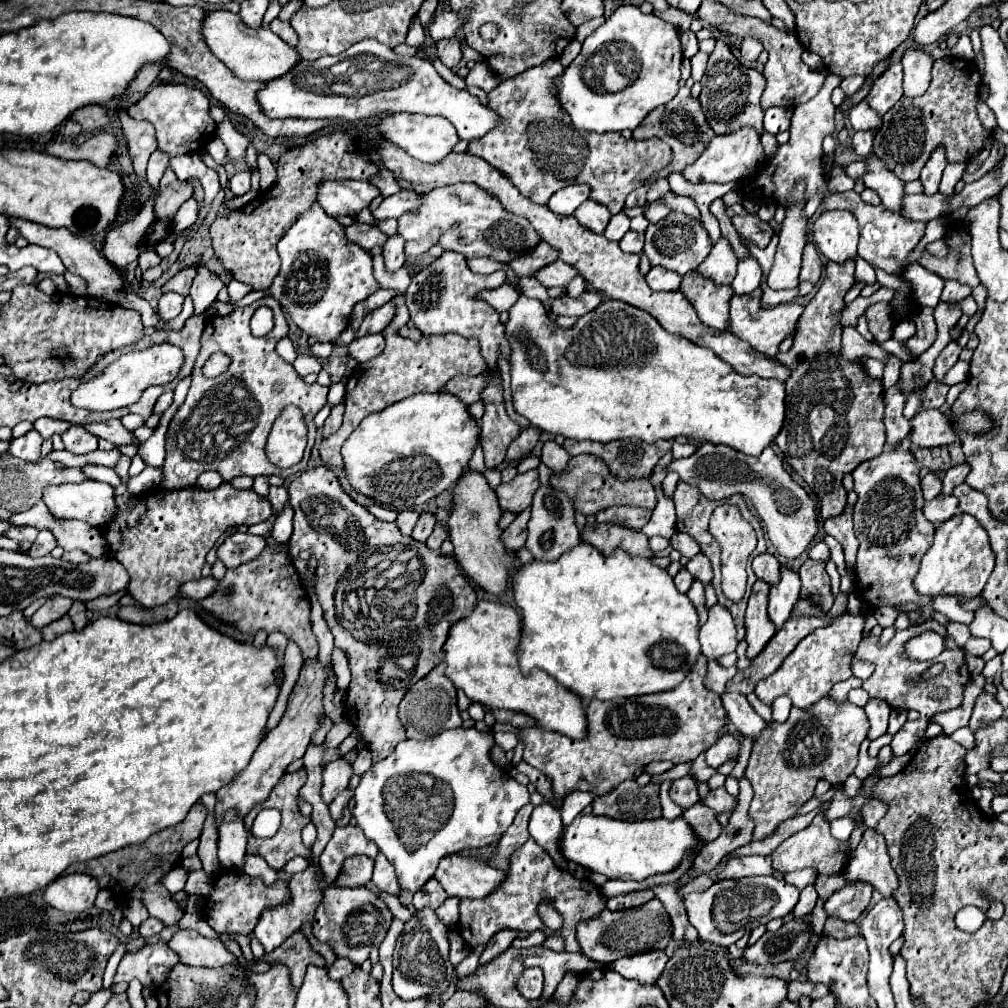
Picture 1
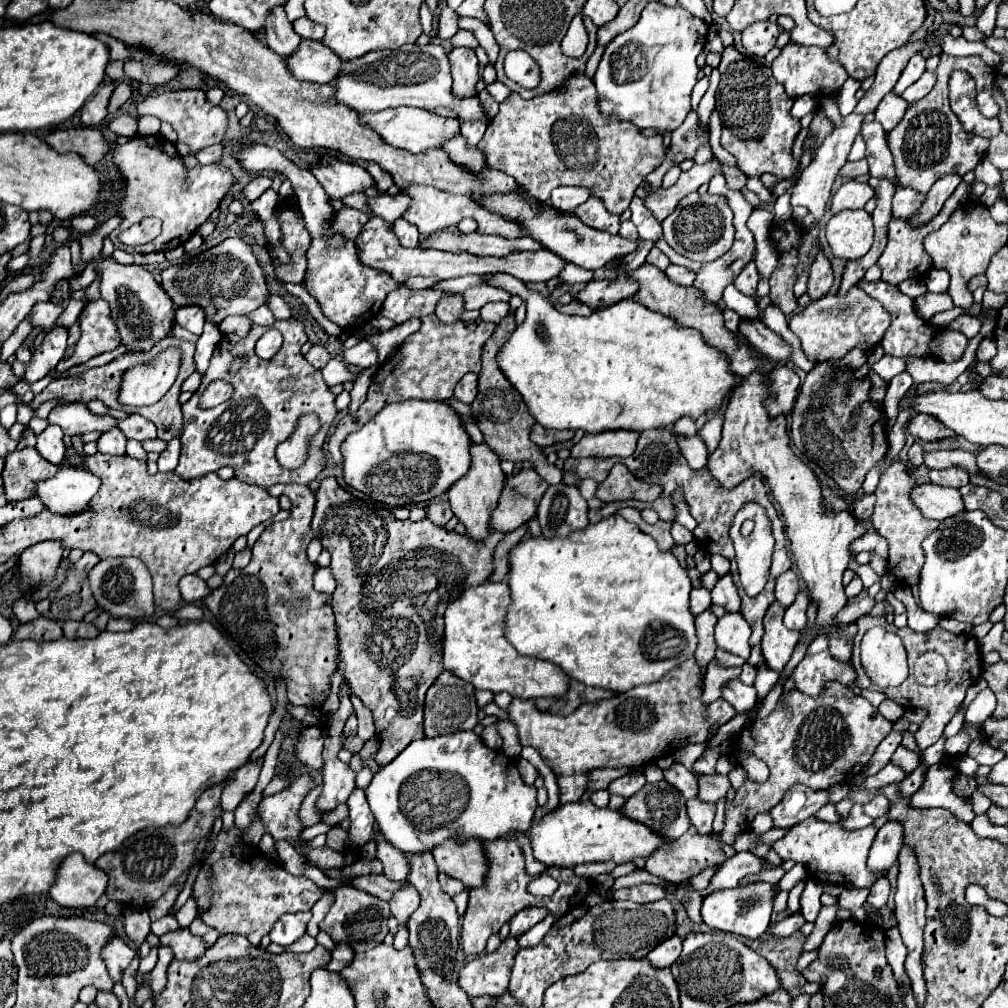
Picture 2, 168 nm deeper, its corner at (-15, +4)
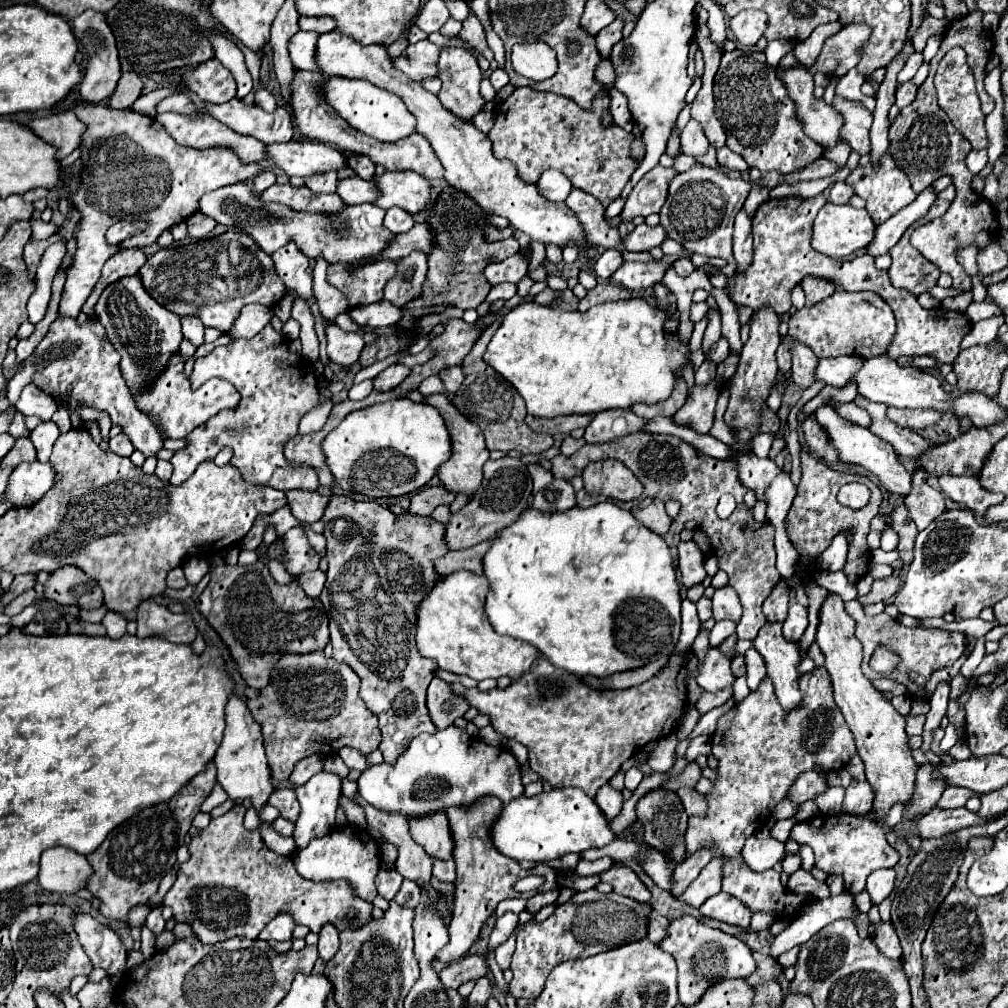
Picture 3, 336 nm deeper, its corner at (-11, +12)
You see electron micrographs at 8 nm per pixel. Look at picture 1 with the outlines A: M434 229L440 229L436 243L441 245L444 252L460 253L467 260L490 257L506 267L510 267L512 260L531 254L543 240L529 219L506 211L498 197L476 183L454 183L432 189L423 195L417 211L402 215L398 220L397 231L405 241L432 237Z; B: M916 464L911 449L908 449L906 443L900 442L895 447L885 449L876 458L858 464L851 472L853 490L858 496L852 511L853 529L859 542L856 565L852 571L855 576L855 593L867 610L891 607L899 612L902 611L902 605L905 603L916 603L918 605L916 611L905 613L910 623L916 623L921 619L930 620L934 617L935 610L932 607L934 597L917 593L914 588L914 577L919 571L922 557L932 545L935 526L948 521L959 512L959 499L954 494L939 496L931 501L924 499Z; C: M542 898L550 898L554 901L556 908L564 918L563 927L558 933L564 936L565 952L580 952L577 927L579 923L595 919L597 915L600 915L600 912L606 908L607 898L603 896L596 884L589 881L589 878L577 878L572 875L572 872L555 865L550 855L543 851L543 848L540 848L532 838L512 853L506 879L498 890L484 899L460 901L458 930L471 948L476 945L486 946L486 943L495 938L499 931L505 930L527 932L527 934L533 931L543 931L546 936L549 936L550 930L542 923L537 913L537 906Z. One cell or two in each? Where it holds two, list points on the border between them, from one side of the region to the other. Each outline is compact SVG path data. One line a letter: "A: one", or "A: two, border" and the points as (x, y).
A: one
B: two, border (927, 501), (923, 505), (922, 511), (935, 525)
C: one

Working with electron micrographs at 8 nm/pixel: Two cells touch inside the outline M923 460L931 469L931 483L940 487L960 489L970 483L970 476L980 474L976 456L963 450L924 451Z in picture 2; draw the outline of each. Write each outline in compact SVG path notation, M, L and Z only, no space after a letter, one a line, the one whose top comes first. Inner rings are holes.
M963 450L924 451L922 457L925 465L931 470L962 467L970 471L970 476L980 474L976 456L971 452Z
M962 467L936 469L930 471L929 478L934 485L960 489L970 483L970 471Z

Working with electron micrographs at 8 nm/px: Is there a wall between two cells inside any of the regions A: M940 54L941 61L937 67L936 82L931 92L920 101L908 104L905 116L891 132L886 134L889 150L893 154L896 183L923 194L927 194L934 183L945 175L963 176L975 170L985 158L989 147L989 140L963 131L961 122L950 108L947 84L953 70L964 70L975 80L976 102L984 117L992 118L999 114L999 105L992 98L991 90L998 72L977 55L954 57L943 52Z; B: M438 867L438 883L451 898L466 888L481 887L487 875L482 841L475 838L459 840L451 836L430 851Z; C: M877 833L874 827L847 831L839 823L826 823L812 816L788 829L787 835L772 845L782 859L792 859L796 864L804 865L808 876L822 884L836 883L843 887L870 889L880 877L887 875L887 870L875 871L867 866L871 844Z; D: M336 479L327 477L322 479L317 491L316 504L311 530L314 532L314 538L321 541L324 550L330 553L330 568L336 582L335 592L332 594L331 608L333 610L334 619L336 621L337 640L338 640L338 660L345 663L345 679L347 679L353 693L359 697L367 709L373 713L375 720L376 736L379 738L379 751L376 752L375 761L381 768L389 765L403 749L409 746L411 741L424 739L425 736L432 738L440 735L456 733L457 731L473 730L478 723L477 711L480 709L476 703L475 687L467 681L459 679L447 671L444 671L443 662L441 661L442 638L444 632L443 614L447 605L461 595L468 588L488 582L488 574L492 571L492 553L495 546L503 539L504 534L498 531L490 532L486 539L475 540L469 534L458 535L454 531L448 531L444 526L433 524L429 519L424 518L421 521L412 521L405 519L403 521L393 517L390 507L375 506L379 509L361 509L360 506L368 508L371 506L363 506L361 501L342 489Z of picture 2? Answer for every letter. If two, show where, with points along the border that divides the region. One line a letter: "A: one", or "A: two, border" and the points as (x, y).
A: one
B: two, border (439, 872), (457, 878), (466, 887)
C: one
D: two, border (444, 671), (428, 687), (425, 694), (423, 732), (426, 735)

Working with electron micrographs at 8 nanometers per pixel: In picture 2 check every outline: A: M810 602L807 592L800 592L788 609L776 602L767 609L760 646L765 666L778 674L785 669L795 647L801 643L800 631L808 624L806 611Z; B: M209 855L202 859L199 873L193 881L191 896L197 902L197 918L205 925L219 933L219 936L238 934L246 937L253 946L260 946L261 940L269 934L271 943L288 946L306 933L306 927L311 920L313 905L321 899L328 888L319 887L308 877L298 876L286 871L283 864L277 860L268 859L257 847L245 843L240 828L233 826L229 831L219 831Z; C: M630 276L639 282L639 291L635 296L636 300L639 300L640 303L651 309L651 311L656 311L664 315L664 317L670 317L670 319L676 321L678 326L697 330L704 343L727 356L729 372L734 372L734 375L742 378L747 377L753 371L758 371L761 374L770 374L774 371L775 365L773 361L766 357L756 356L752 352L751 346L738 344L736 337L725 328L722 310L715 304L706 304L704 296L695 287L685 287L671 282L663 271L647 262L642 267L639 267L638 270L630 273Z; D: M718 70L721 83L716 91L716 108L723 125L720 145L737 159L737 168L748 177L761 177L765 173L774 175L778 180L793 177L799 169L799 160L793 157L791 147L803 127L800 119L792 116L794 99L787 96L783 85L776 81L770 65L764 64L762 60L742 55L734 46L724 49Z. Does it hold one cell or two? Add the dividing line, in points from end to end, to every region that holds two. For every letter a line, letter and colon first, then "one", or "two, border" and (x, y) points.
A: two, border (786, 609), (783, 613), (783, 624), (788, 629), (794, 629), (799, 632)
B: two, border (309, 912), (284, 913), (272, 925), (268, 933)
C: one
D: one

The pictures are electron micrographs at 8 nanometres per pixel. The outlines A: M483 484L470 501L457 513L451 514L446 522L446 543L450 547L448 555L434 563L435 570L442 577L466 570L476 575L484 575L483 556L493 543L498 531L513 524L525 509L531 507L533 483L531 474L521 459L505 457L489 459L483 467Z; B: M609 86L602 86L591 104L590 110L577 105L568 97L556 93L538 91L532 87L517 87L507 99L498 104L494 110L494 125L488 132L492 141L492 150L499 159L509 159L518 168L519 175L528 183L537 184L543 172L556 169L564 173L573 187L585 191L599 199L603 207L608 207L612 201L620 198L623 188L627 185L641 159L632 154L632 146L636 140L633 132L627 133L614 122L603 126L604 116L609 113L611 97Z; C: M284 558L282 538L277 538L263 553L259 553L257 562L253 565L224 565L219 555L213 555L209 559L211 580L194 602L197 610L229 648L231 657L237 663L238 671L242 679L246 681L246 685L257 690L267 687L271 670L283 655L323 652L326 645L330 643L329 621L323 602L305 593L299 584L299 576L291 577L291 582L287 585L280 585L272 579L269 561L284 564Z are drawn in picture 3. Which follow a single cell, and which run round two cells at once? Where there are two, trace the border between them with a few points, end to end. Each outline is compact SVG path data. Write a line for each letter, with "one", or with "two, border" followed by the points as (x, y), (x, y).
A: two, border (492, 539), (482, 540), (466, 548), (450, 550)
B: one
C: one

